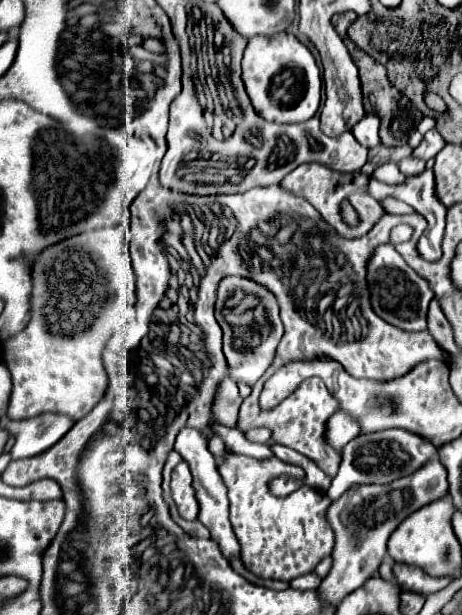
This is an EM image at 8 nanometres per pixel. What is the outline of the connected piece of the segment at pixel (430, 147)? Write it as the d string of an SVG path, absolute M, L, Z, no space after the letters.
M432 129L432 131L428 131L426 135L424 135L424 139L422 139L422 143L414 149L414 157L418 157L418 159L424 159L424 161L428 161L428 159L434 159L436 157L436 153L442 149L446 145L446 141L440 137L440 133L436 131L436 129Z

